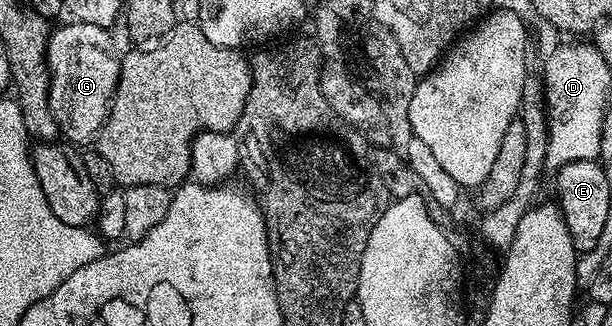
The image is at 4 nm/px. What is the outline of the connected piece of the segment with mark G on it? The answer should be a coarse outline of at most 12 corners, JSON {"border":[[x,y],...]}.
{"border":[[69,21],[45,57],[68,142],[92,144],[121,72],[99,25]]}

